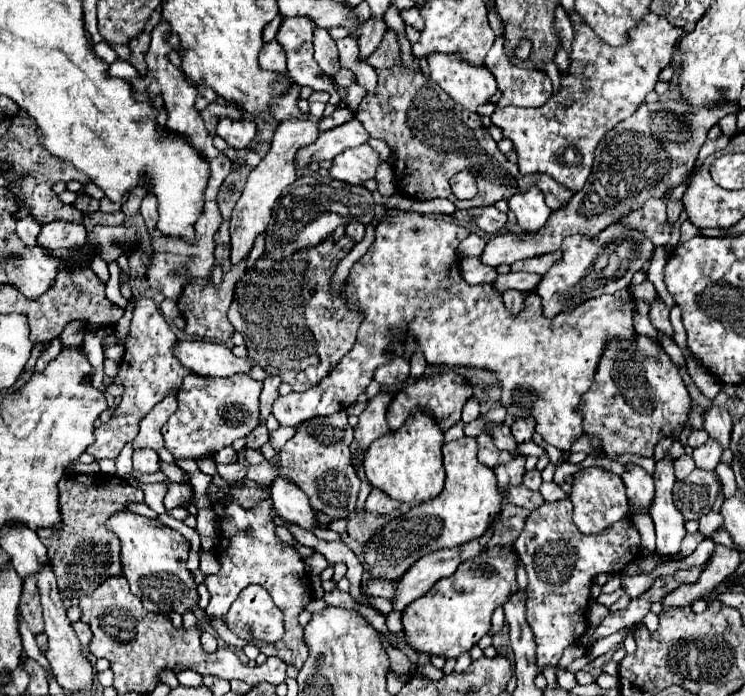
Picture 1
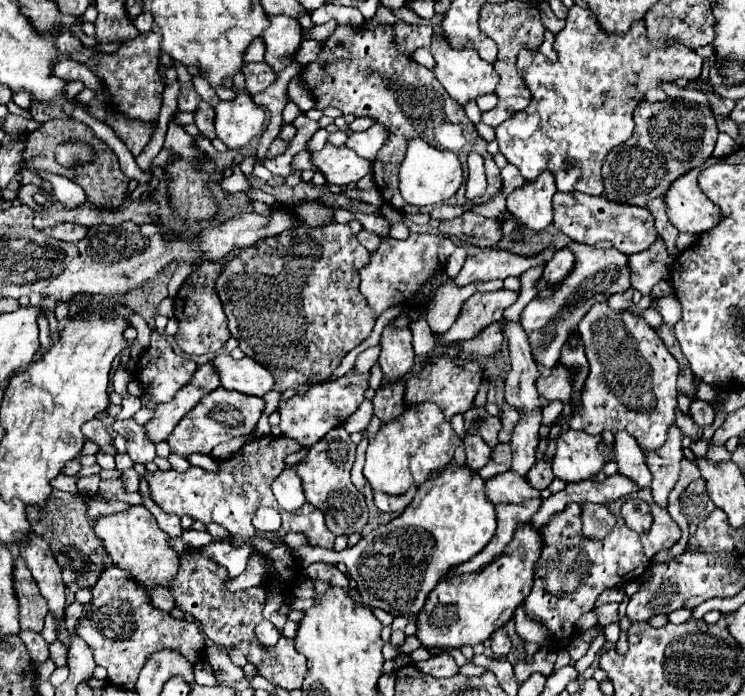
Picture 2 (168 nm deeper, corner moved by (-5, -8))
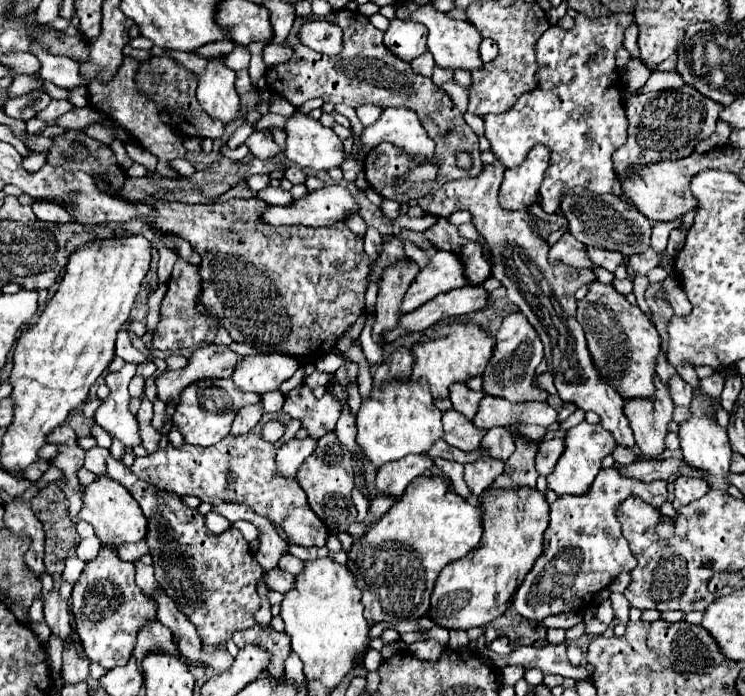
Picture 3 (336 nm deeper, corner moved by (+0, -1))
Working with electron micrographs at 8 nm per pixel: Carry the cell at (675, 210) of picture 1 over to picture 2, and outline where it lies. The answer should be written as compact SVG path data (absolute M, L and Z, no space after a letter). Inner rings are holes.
M656 239L650 249L630 255L628 269L632 271L632 287L646 295L660 279L667 279L673 269L674 260L666 255L664 241Z

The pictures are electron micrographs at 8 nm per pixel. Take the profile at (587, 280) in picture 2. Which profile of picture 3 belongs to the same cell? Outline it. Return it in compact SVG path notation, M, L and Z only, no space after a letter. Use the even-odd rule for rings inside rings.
M519 310L509 312L503 318L503 326L495 338L497 338L497 346L495 346L493 356L483 372L483 390L491 396L501 396L509 402L547 400L549 393L531 388L531 378L535 376L535 368L543 360L543 346L541 346L537 330L533 330L529 320Z

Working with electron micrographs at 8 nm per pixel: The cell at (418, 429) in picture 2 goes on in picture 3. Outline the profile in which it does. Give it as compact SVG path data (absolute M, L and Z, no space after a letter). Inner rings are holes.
M405 380L405 384L393 382L391 386L385 386L385 390L371 390L371 394L373 396L361 404L357 414L357 444L375 468L407 454L427 454L431 446L443 436L443 414L435 406L425 380Z

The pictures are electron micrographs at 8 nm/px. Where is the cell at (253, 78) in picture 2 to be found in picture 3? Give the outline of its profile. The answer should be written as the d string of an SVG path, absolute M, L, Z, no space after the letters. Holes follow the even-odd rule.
M239 70L237 72L235 88L237 88L239 94L245 94L245 92L251 92L253 90L253 84L251 84L251 78L249 78L249 72L247 70Z

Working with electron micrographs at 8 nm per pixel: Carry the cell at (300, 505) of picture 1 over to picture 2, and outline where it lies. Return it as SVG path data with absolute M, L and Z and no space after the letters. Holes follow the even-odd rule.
M298 463L286 465L286 469L272 483L274 497L284 511L296 511L306 501L304 493L302 493L302 479L298 477L296 467L298 467Z

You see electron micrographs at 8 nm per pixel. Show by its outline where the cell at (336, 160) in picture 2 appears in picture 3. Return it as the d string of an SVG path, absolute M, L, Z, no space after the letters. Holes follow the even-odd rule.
M295 112L285 124L285 134L285 156L301 168L331 170L345 162L343 142L339 136L331 128L321 126L317 120L311 120L307 114Z

